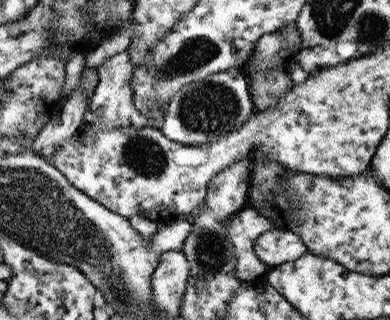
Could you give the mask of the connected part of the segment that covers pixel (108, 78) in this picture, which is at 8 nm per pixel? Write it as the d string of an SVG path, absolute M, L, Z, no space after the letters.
M126 51L105 59L98 67L99 81L88 102L89 114L93 115L90 124L104 128L143 128L149 126L149 118L137 110L133 102L132 76L136 73Z

